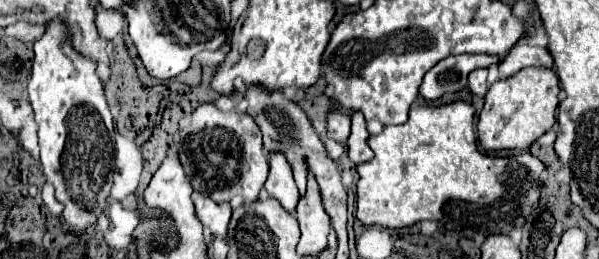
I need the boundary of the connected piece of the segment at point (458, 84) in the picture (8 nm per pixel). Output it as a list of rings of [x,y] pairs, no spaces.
[[[461,54],[461,56],[447,56],[445,60],[437,62],[423,78],[419,94],[435,102],[443,94],[459,92],[467,86],[467,76],[475,68],[489,68],[491,64],[497,64],[497,56],[487,54]]]

